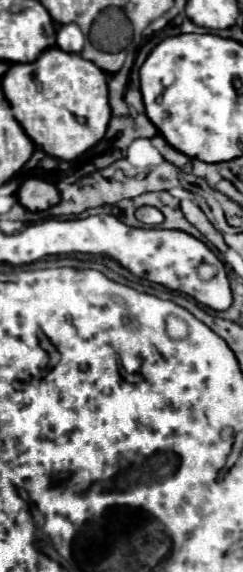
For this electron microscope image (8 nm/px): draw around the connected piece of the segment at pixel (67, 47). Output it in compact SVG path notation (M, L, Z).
M75 23L69 25L61 25L57 31L57 47L63 51L71 51L71 53L81 53L85 43L85 35L81 33L81 29Z

